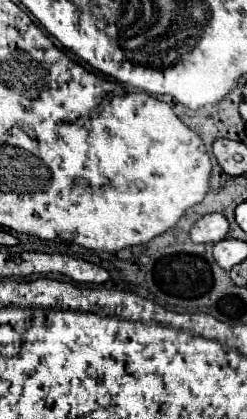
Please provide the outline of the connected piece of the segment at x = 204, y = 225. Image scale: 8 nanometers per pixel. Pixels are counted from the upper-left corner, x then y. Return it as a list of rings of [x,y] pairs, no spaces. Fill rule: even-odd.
[[[208,213],[192,225],[190,239],[194,243],[216,243],[216,241],[224,239],[226,233],[228,233],[228,221],[224,219],[224,215]]]

